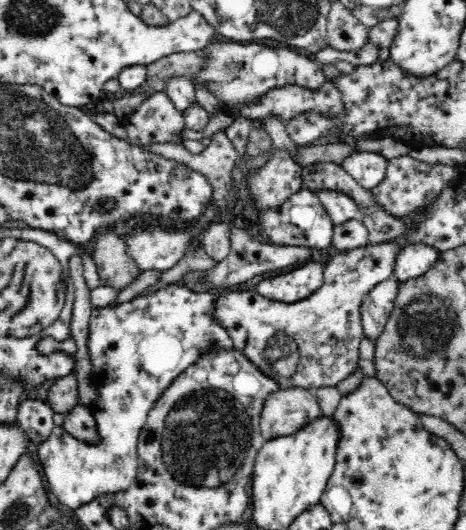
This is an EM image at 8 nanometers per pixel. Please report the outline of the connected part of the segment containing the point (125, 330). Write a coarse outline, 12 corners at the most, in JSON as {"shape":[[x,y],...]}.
{"shape":[[170,284],[96,308],[101,445],[55,426],[46,487],[76,509],[128,489],[165,389],[213,343],[220,294]]}

